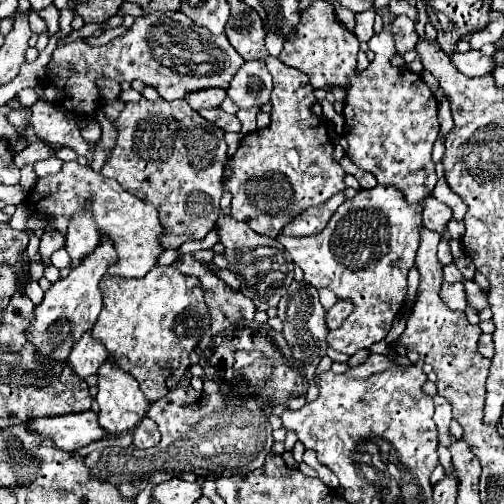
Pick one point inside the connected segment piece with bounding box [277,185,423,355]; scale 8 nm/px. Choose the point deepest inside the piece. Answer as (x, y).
(364, 254)

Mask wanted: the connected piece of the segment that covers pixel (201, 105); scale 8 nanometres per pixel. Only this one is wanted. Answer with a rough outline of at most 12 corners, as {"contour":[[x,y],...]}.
{"contour":[[203,89],[185,101],[193,109],[219,107],[227,91]]}

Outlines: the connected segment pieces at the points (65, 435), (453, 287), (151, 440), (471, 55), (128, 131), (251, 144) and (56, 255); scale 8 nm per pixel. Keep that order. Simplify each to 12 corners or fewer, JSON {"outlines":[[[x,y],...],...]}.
{"outlines":[[[93,411],[37,417],[29,429],[77,451],[109,437]],[[443,283],[441,299],[449,309],[465,311],[463,283]],[[149,417],[133,431],[133,445],[149,449],[159,443],[161,435]],[[455,53],[451,63],[467,77],[491,75],[493,57]],[[183,99],[117,117],[103,177],[159,209],[165,249],[221,213],[227,143]],[[277,57],[243,137],[233,219],[277,237],[345,189],[309,77]],[[65,249],[55,251],[52,264],[58,269],[69,268],[71,259]]]}

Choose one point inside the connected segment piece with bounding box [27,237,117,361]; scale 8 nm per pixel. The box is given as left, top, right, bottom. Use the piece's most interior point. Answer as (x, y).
(72, 305)

